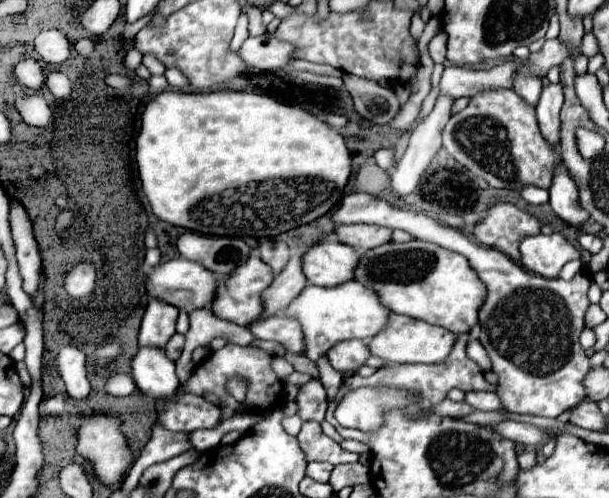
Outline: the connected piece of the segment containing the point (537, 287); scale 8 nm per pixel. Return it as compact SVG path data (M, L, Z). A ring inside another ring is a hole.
M362 192L346 194L340 200L340 206L332 212L330 220L334 226L364 222L400 228L418 240L438 244L468 258L470 266L488 288L488 298L480 310L480 342L492 360L492 372L498 376L496 394L510 412L556 418L584 400L582 380L590 372L590 358L584 354L578 336L584 330L584 314L590 306L586 292L592 276L586 268L582 268L572 280L548 280L536 276L534 272L518 266L506 254L472 242L456 228L442 226L434 218L420 212L392 208L388 202Z

